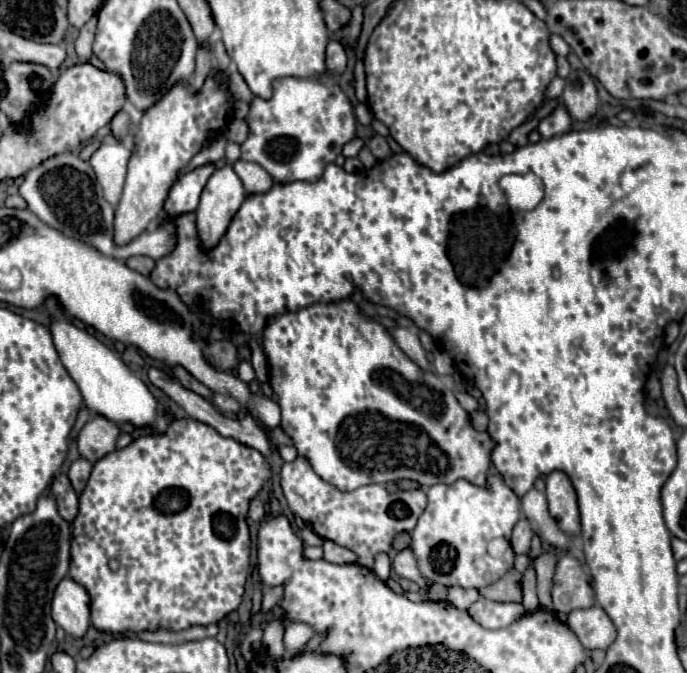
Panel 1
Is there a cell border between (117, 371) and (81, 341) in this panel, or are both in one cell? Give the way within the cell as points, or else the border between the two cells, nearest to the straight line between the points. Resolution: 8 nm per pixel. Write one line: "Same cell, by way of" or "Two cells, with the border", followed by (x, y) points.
Same cell, by way of (99, 359)

